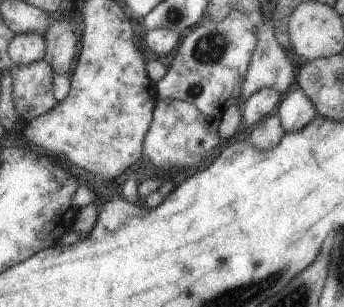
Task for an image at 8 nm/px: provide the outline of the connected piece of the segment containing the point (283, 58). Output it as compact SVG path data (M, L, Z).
M263 18L262 24L255 25L255 29L257 43L254 52L251 54L251 59L241 86L242 100L245 100L247 96L264 87L274 89L281 94L294 82L295 78L292 75L292 63L295 59L290 52L286 52L276 42L273 22Z

